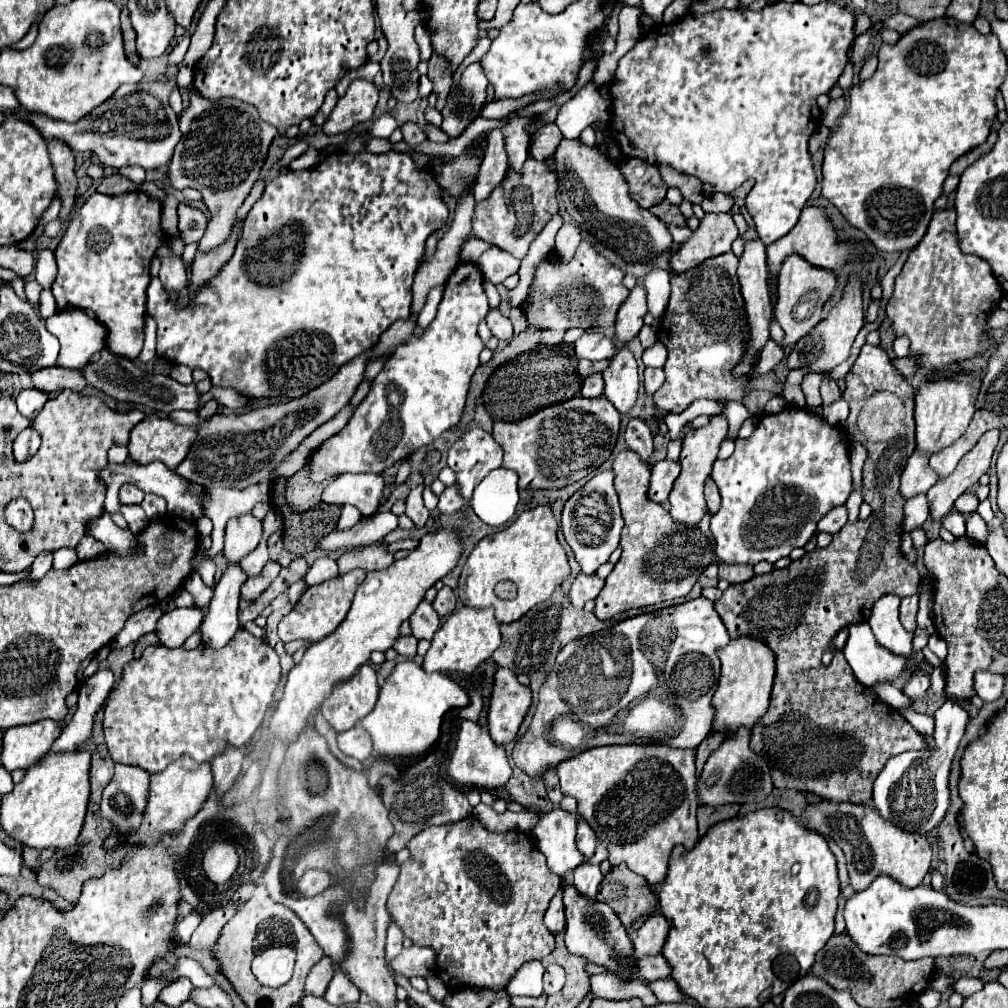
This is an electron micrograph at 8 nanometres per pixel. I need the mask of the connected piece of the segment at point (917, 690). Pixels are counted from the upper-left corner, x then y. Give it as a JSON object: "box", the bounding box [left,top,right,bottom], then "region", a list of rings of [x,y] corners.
{"box":[903,675,929,699],"region":[[[913,675],[907,685],[903,687],[903,693],[911,699],[925,699],[929,689],[929,677],[927,675]]]}

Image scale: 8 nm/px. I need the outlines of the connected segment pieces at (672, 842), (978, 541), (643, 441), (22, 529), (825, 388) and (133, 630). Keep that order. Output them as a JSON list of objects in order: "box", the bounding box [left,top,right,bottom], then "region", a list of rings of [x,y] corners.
[{"box":[557,743,697,885],"region":[[[663,743],[651,745],[607,745],[583,751],[569,761],[559,763],[557,775],[563,795],[571,795],[579,803],[581,817],[591,825],[599,843],[609,849],[609,863],[625,863],[631,871],[645,877],[651,885],[663,883],[667,863],[675,845],[691,849],[697,835],[697,795],[695,795],[695,749],[677,749]]]},{"box":[965,513,989,545],"region":[[[971,513],[967,519],[967,533],[965,537],[975,545],[985,545],[989,525],[979,517],[979,513]]]},{"box":[625,419,653,465],"region":[[[631,419],[629,421],[627,431],[625,431],[625,441],[627,441],[627,447],[631,451],[639,453],[641,461],[645,461],[649,465],[651,455],[653,455],[653,435],[641,419]]]},{"box":[5,499,33,533],"region":[[[13,499],[5,509],[5,519],[7,519],[7,525],[11,525],[13,529],[19,529],[19,533],[27,533],[27,529],[31,529],[33,525],[31,505],[25,499]]]},{"box":[821,381,841,407],"region":[[[825,381],[821,385],[821,399],[823,399],[823,403],[821,403],[823,407],[829,407],[837,399],[841,399],[841,391],[839,391],[839,387],[837,387],[835,381]]]},{"box":[111,607,163,647],"region":[[[147,607],[139,613],[133,613],[127,623],[125,623],[125,629],[111,641],[111,647],[127,647],[131,643],[135,643],[141,635],[147,635],[155,629],[155,623],[157,619],[163,615],[161,607]]]}]

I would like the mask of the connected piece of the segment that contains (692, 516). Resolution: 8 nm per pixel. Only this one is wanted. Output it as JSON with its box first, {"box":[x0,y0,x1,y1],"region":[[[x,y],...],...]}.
{"box":[669,415,727,525],"region":[[[715,415],[709,425],[701,429],[693,429],[683,437],[683,449],[681,449],[681,475],[675,479],[675,485],[669,495],[671,503],[671,517],[673,521],[679,521],[683,525],[697,525],[707,515],[707,503],[703,495],[705,479],[711,473],[711,467],[715,463],[717,451],[721,441],[727,437],[727,419],[723,415]]]}

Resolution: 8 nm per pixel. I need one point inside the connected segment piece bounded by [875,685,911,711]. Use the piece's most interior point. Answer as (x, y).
(891, 696)

